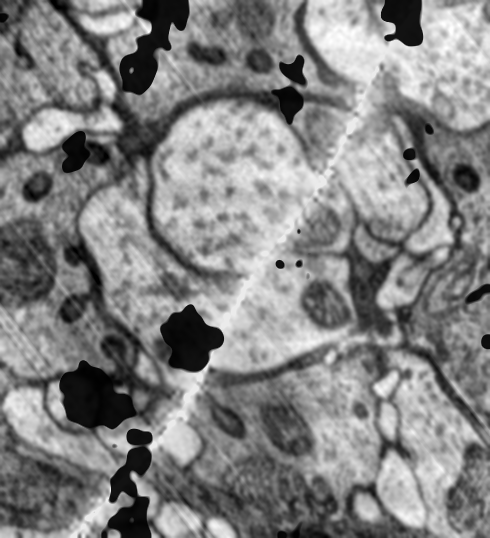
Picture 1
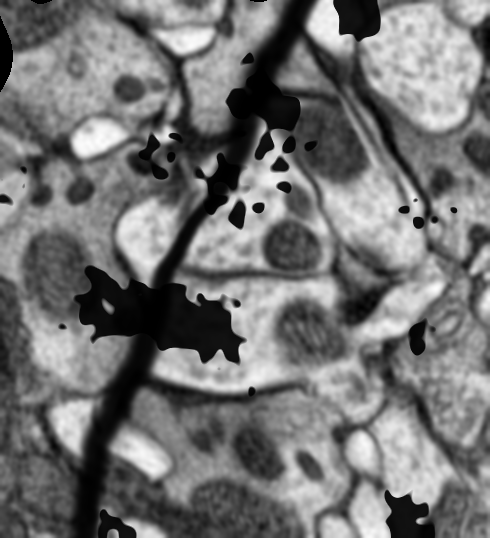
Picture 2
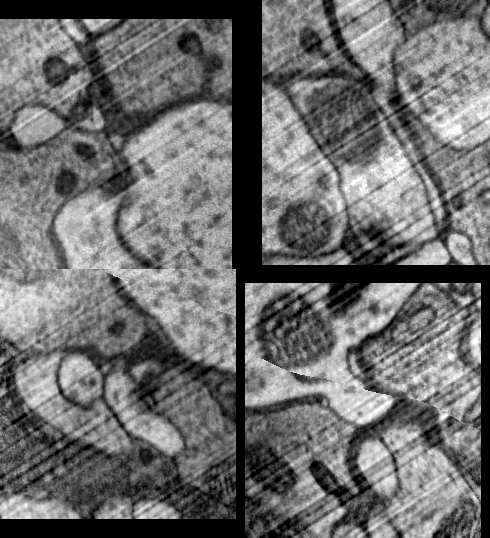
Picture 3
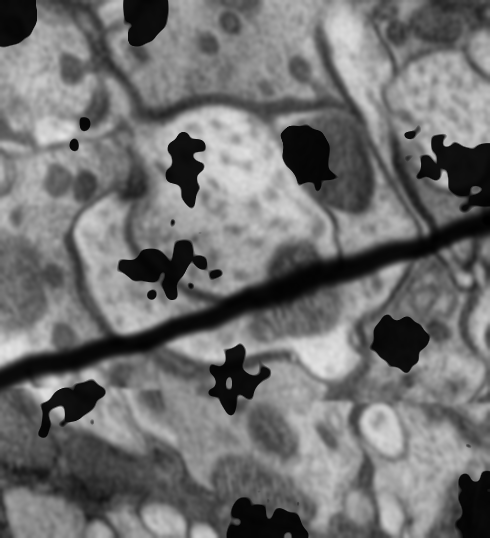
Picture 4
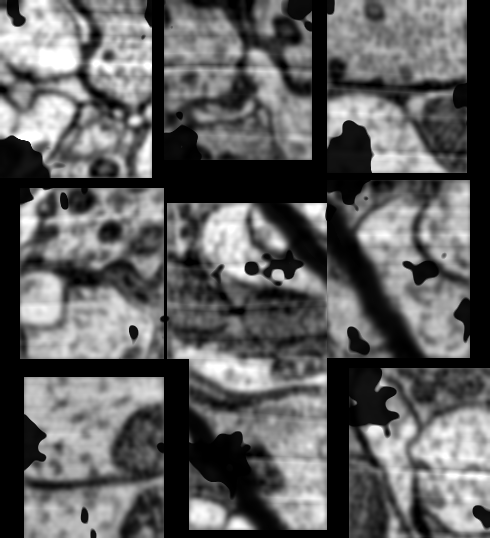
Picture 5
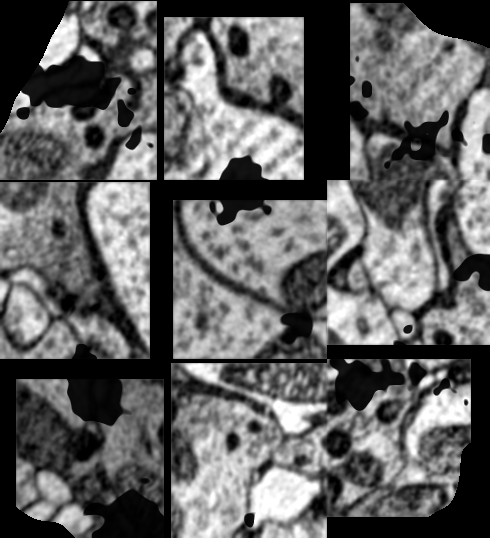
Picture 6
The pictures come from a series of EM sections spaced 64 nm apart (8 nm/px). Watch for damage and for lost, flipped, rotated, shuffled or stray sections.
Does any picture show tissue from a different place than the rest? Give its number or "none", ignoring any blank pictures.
none

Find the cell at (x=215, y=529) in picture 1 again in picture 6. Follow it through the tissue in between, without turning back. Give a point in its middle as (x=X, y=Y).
(x=74, y=519)

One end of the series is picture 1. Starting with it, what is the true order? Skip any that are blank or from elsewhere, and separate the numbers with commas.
1, 2, 3, 4, 5, 6

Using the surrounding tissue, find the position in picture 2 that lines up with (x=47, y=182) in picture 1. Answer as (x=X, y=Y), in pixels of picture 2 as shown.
(x=89, y=187)

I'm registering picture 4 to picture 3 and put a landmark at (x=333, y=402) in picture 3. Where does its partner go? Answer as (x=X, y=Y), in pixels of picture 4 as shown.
(x=302, y=356)

